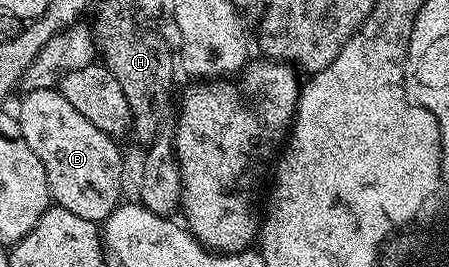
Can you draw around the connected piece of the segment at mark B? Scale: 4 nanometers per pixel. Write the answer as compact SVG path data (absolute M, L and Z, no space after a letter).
M57 88L32 90L27 92L16 108L18 126L28 139L28 147L36 151L36 159L44 163L44 171L48 175L50 195L53 204L64 207L64 211L72 211L72 215L80 215L80 219L88 219L95 223L104 223L108 215L123 200L122 197L122 153L118 150L119 142L109 137L100 127L95 127Z

